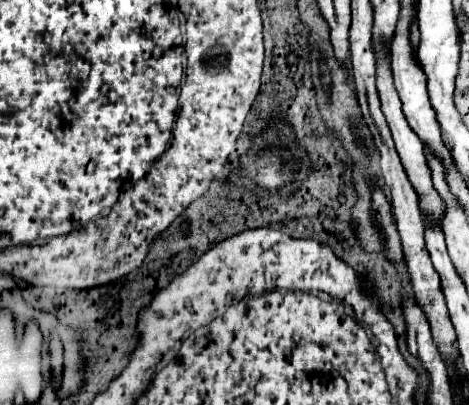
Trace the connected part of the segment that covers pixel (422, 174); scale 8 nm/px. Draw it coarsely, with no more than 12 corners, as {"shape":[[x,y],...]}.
{"shape":[[377,62],[377,90],[419,204],[443,220],[423,144],[405,122],[391,70]]}

